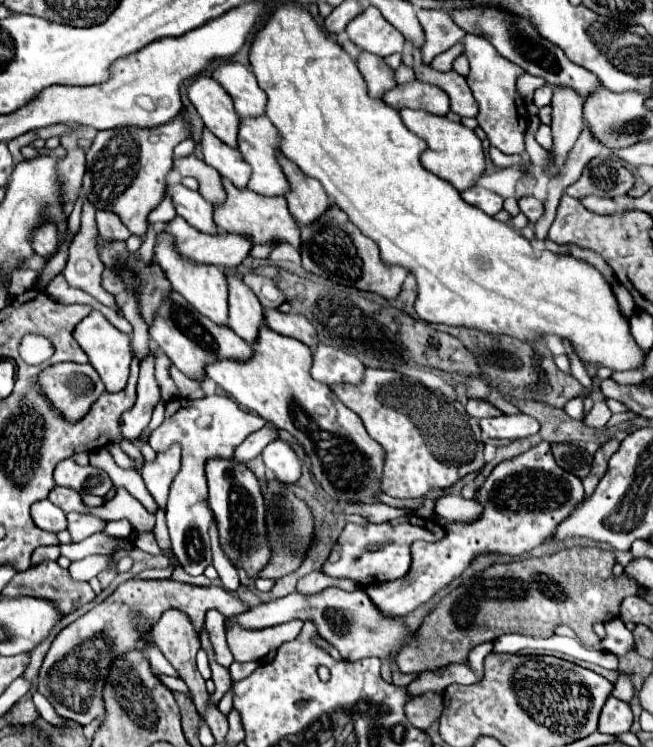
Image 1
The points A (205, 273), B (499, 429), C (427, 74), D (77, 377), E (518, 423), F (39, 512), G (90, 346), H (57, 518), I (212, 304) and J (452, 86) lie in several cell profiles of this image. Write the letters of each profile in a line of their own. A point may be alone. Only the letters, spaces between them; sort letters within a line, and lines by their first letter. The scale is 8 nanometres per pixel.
A I
B E
C J
D
F H
G

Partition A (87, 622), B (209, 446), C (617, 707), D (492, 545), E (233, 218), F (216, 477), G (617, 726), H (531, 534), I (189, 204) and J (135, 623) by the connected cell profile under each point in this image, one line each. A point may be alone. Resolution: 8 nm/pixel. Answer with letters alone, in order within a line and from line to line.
A J
B
C G
D H
E
F
I

